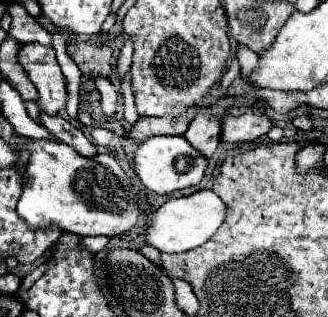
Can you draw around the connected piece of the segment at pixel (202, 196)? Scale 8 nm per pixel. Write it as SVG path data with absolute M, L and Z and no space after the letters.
M209 189L195 191L191 195L181 195L167 199L159 209L151 213L147 225L141 227L141 235L145 237L147 245L159 249L161 253L183 253L203 245L223 223L225 217L225 203Z

